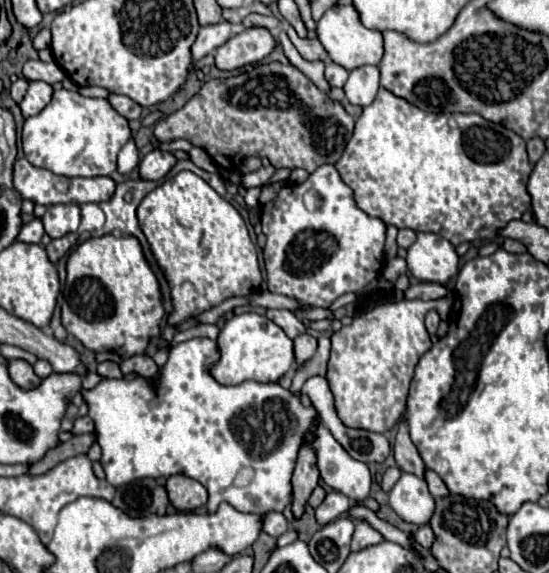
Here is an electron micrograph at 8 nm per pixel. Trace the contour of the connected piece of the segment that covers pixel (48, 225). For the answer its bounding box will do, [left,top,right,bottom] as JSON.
[42,203,80,239]

